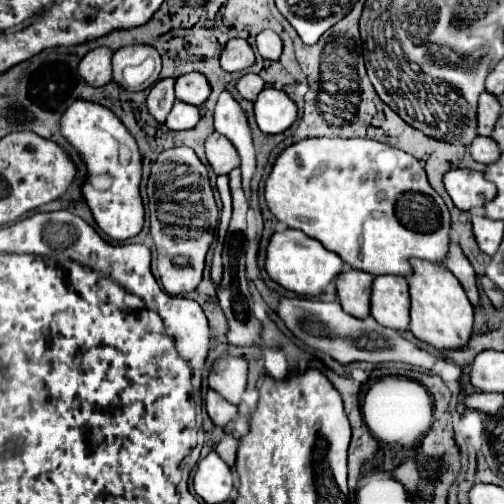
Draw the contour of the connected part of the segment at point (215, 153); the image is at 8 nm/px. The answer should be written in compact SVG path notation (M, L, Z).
M213 132L207 138L205 154L207 154L207 160L213 166L217 176L219 174L229 174L241 162L239 154L233 150L233 144L229 144L227 138L223 138L223 134L217 134L217 132Z

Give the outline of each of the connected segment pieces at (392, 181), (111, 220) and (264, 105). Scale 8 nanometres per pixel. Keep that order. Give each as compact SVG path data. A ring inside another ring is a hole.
M307 138L289 146L273 164L265 182L265 198L269 210L279 218L279 222L317 238L327 250L339 254L351 268L365 270L373 276L413 274L409 262L411 256L443 266L445 254L449 252L451 214L443 198L429 186L423 166L411 154L377 140Z
M73 102L61 118L61 134L73 144L87 164L87 182L83 184L83 196L93 212L97 226L113 240L127 240L141 232L145 222L145 206L141 200L141 176L143 158L137 142L125 130L125 124L113 110L107 110L95 102ZM99 176L107 176L111 184L107 188L97 184Z
M267 86L255 100L255 120L265 134L285 132L297 120L297 104L285 90Z

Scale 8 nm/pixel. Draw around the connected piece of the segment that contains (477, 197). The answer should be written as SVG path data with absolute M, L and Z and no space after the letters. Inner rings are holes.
M467 168L449 170L443 178L443 184L455 206L461 210L485 208L485 202L497 194L497 188L483 176L483 172Z

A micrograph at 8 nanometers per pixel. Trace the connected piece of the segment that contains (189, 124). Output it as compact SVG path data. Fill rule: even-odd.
M177 100L173 110L167 116L167 126L171 130L189 130L199 122L199 118L201 118L201 114L199 114L197 106Z

